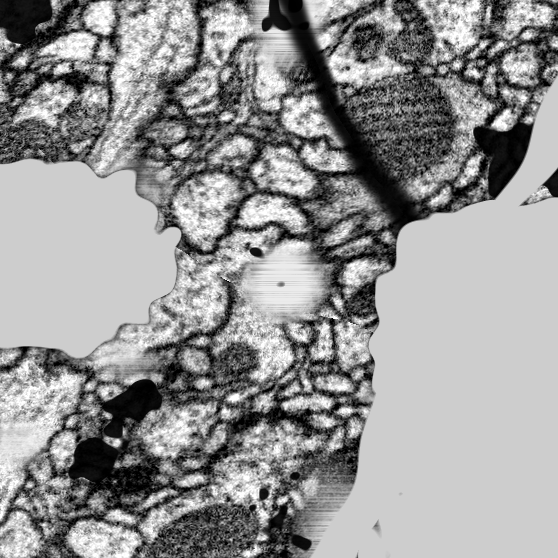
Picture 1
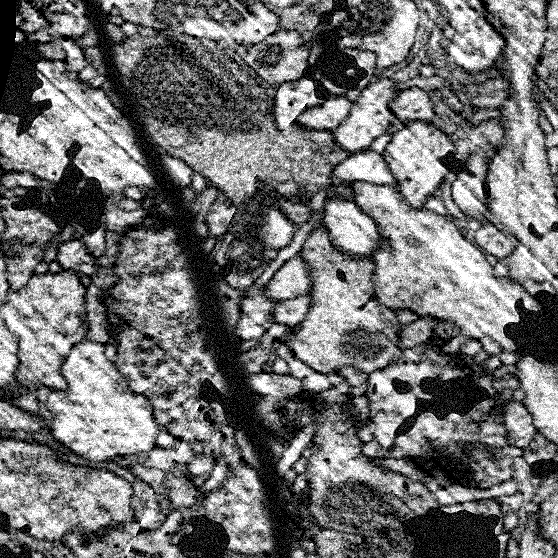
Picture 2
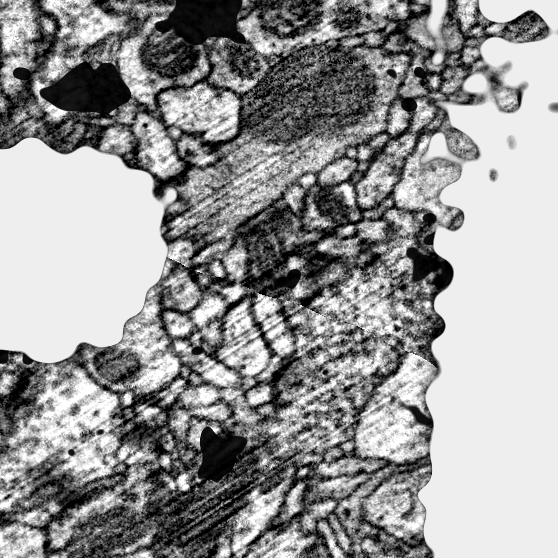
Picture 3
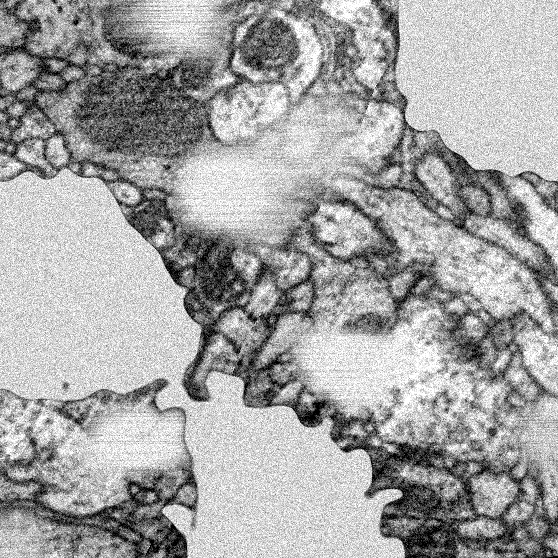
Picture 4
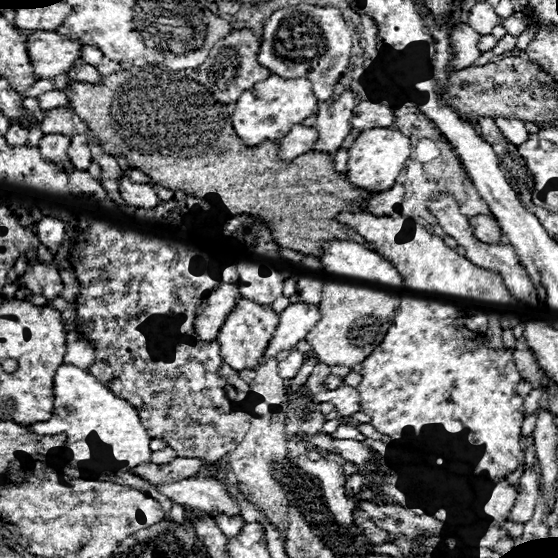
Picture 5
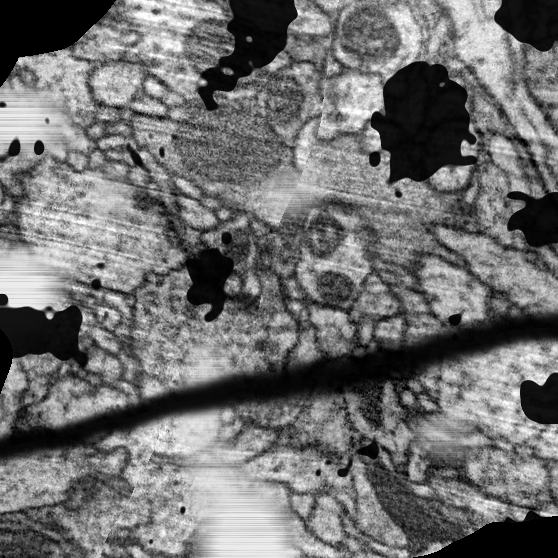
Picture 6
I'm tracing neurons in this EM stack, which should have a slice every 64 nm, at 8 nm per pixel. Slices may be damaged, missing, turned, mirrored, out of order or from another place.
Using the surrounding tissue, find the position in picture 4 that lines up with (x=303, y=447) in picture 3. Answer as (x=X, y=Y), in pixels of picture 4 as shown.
(x=174, y=482)

